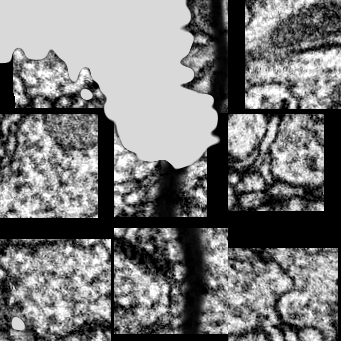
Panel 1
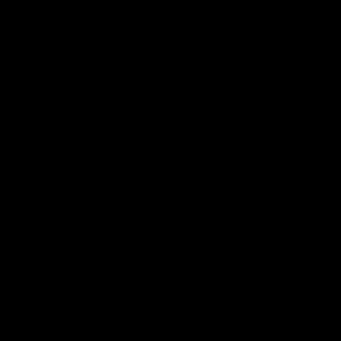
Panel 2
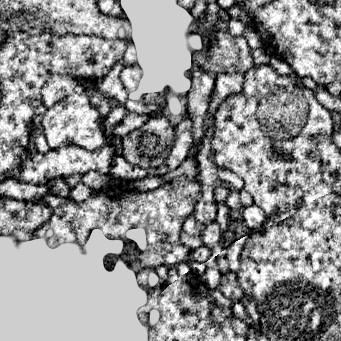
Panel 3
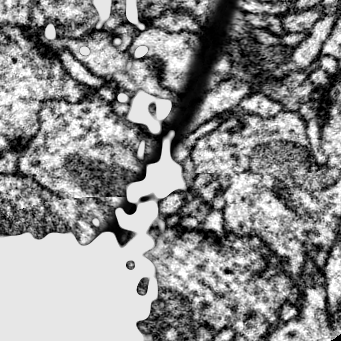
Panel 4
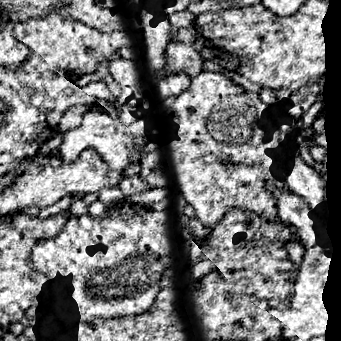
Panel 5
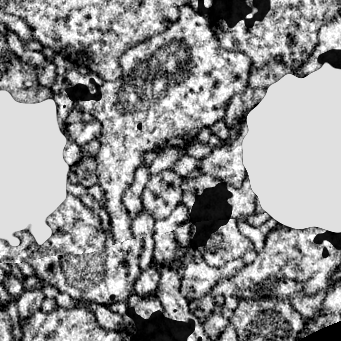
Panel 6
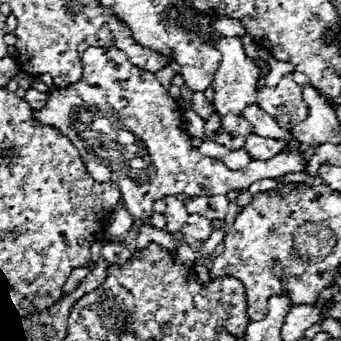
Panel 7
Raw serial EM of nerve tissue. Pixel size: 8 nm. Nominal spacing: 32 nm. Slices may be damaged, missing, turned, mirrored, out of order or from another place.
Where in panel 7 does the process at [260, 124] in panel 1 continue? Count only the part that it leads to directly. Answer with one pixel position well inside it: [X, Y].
[233, 84]

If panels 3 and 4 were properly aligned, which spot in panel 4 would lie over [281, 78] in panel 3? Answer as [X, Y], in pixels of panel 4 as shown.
[303, 139]

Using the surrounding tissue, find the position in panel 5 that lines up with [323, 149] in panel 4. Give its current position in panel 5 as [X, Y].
[252, 81]

